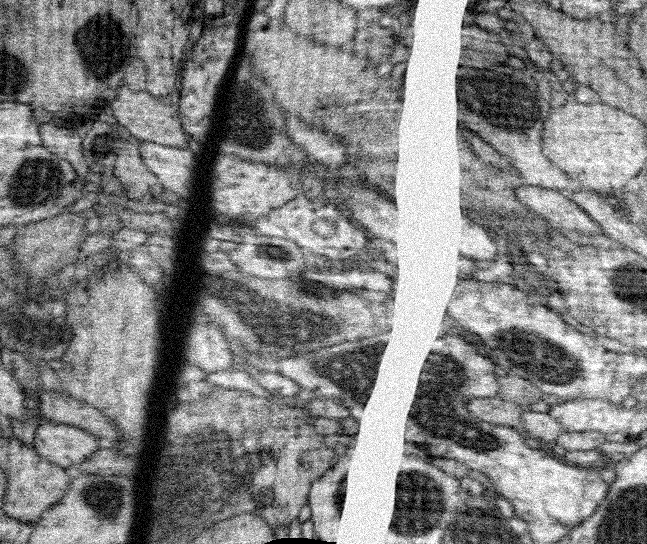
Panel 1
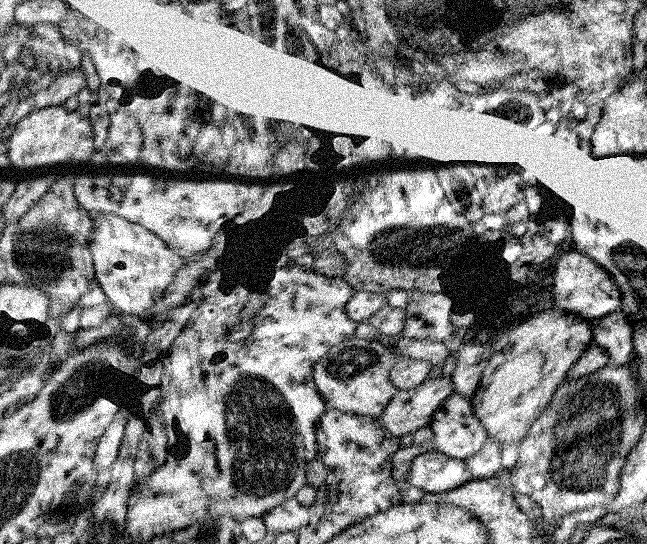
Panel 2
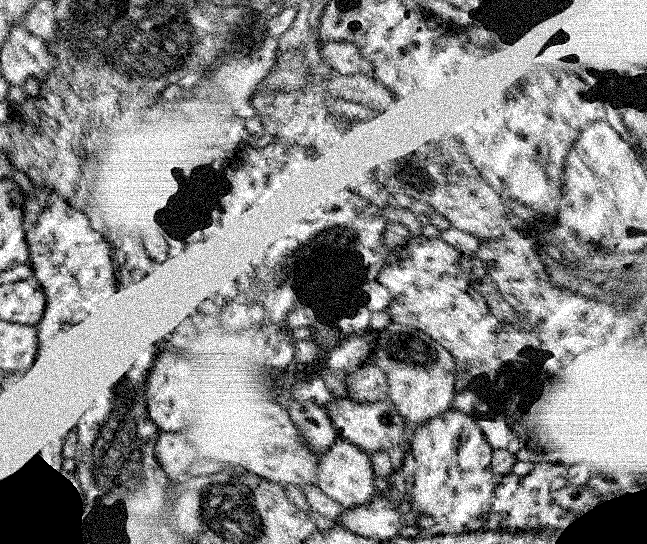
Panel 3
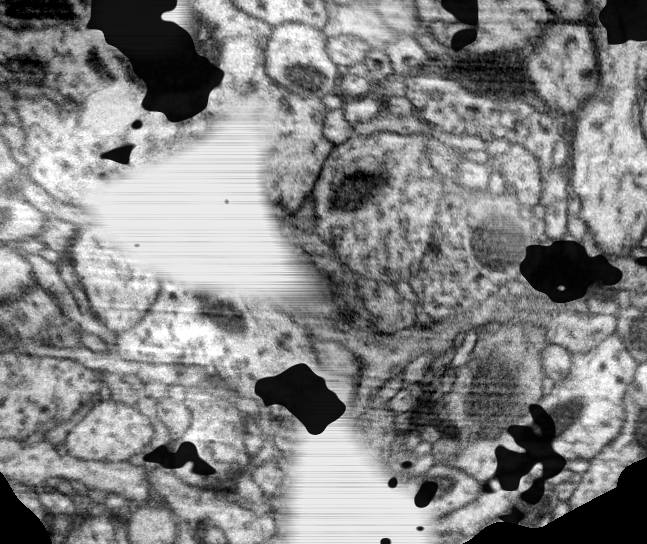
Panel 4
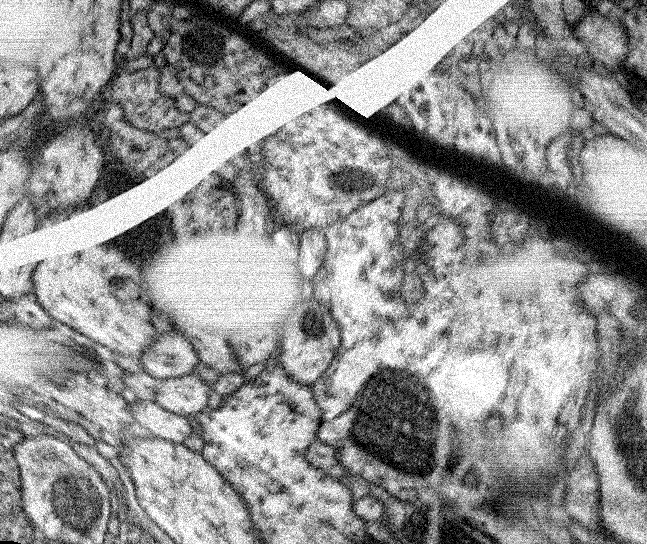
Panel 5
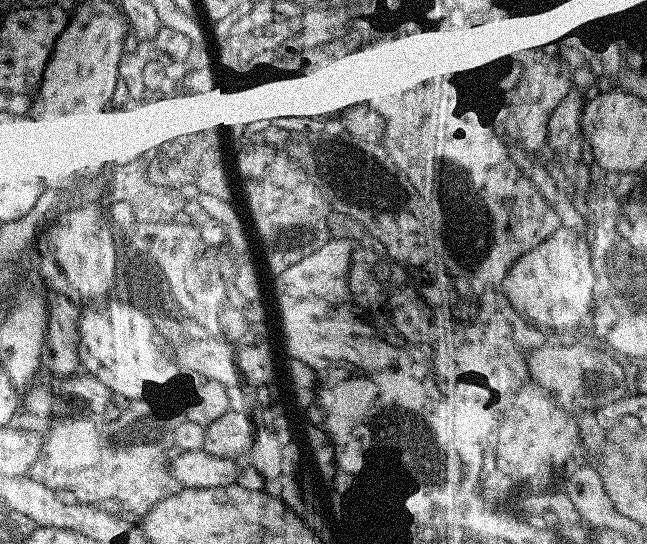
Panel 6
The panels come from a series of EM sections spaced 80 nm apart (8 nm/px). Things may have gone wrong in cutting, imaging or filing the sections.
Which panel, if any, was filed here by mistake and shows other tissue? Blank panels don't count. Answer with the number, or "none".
1

